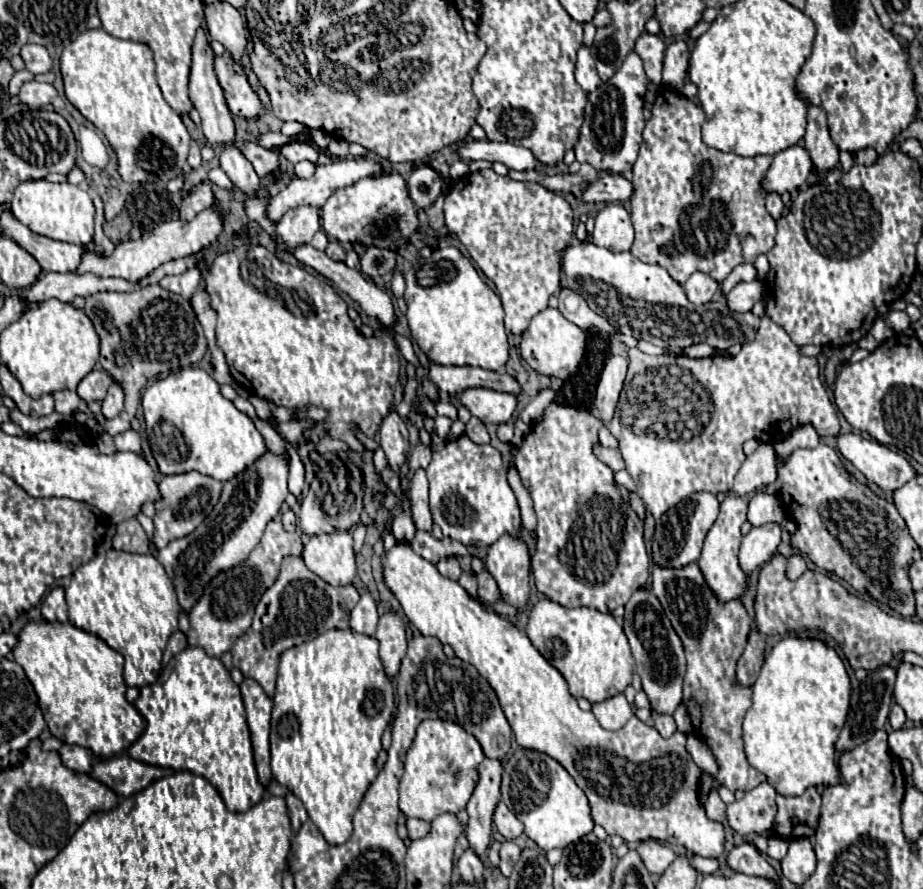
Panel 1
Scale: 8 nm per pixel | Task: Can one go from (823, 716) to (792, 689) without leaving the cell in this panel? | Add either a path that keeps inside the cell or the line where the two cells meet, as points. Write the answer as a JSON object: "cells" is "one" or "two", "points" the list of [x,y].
{"cells":"one","points":[[797,714]]}

